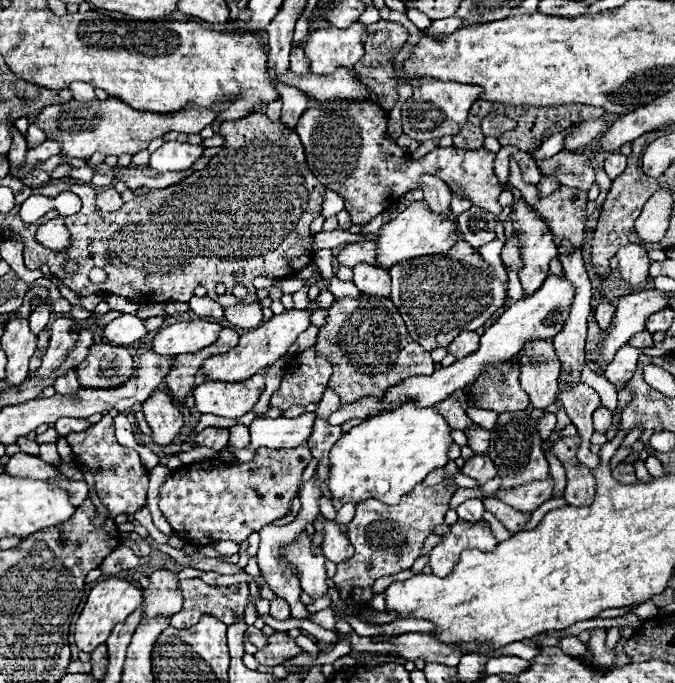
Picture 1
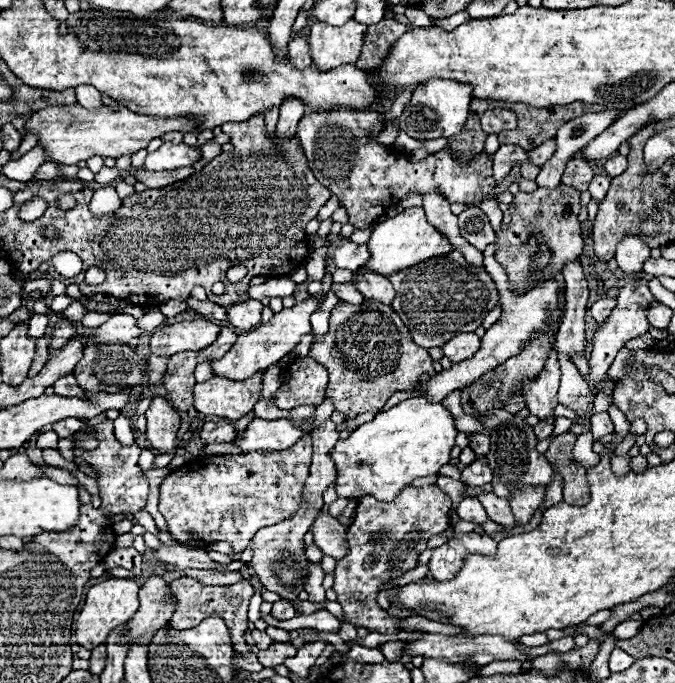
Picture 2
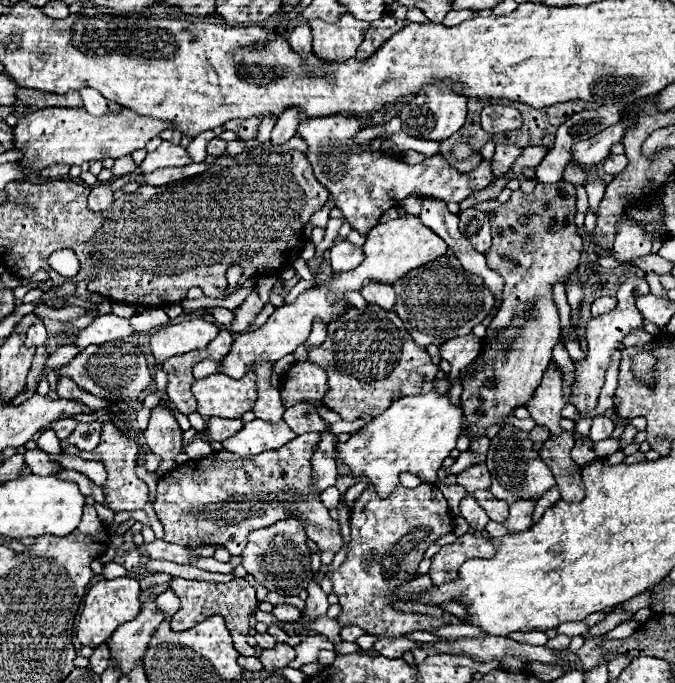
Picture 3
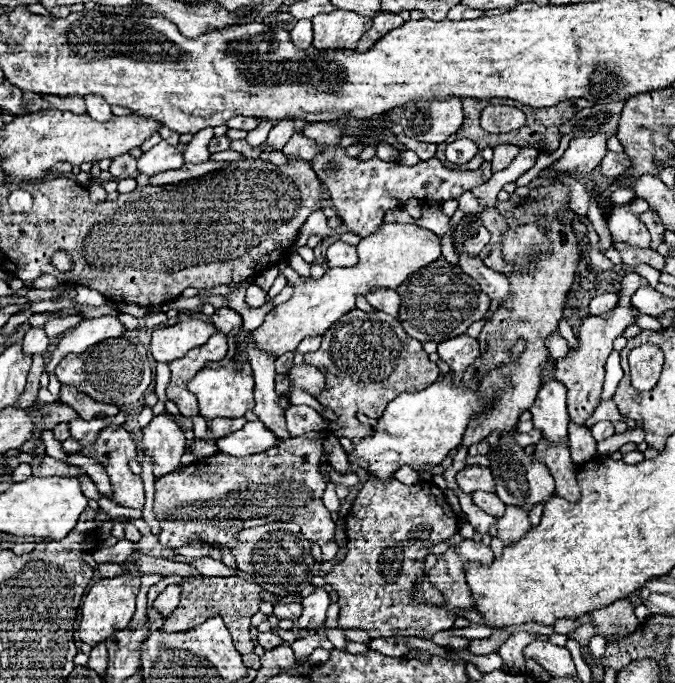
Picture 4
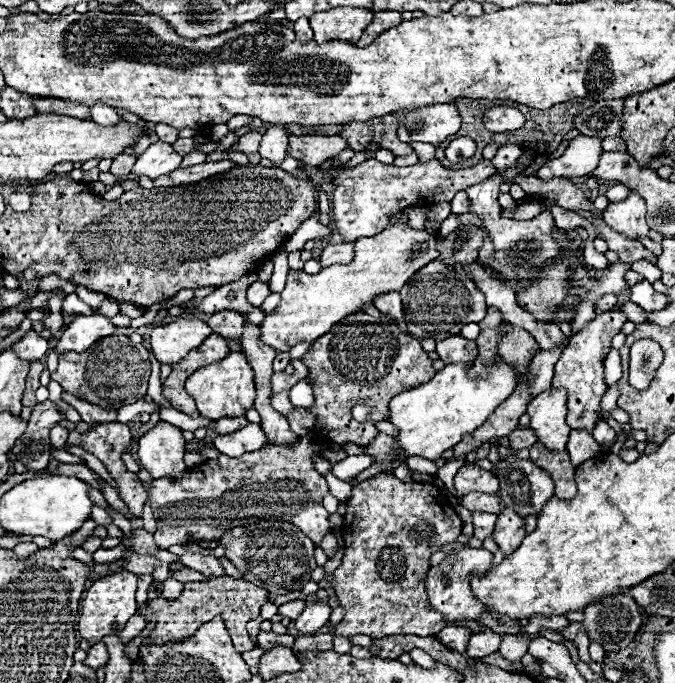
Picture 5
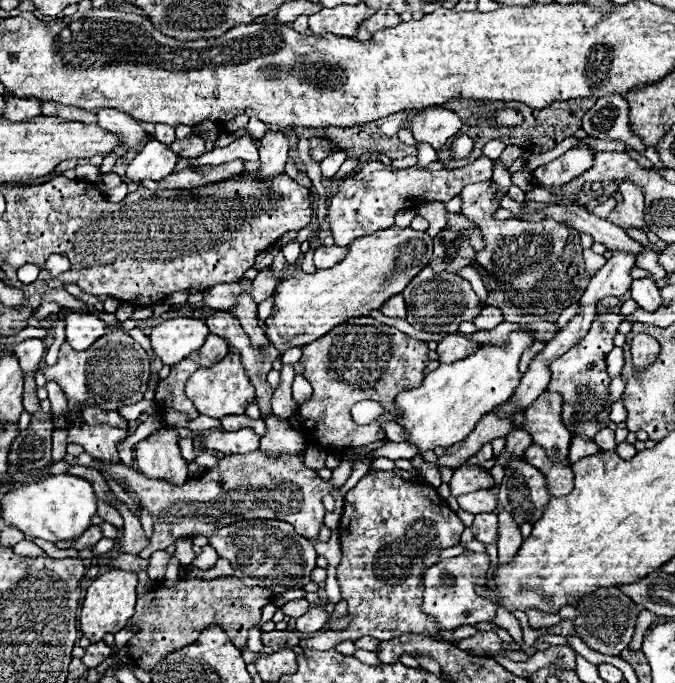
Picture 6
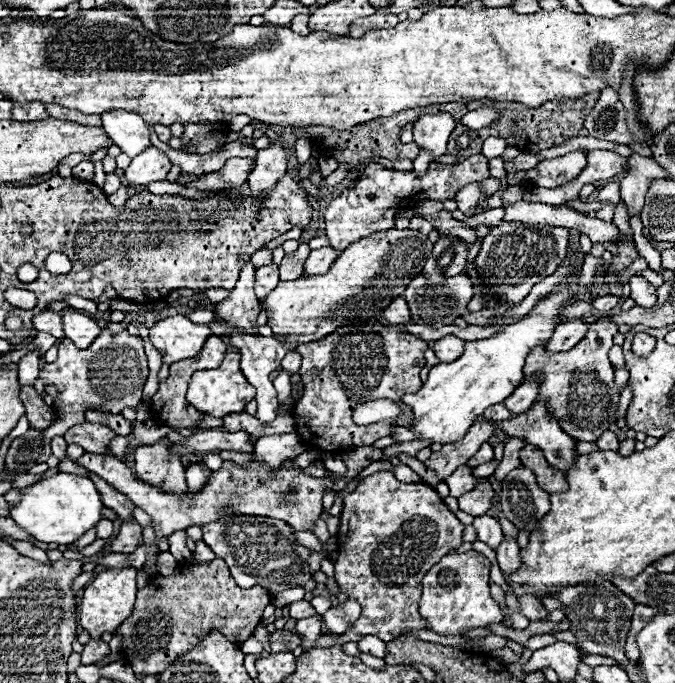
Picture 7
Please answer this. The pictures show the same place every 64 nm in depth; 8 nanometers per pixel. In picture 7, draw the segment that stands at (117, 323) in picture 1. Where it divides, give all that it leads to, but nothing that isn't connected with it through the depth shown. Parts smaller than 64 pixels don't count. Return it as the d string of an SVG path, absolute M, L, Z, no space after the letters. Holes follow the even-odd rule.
M66 312L64 314L64 332L76 344L76 348L88 348L92 340L102 332L100 324L80 312Z

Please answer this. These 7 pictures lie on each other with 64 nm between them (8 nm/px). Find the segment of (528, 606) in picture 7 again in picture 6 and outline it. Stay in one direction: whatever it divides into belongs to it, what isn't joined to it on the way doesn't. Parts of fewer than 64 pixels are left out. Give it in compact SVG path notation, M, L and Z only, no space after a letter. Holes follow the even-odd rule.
M528 610L526 614L530 618L530 628L534 628L534 630L546 628L546 626L556 626L562 622L562 618L558 614L544 614L540 610Z

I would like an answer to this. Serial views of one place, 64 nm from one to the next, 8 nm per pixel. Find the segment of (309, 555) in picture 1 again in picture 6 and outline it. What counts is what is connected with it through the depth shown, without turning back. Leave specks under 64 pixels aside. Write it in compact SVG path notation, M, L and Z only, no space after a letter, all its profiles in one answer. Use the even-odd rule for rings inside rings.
M310 606L308 612L298 618L296 630L302 634L314 634L314 632L320 632L326 622L328 622L328 612L324 608Z

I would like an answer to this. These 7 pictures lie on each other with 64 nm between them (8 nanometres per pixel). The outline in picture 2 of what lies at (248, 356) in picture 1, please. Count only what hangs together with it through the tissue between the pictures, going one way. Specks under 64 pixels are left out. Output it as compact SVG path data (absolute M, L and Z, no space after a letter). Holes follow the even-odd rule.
M310 296L302 304L296 304L294 308L284 308L282 312L274 314L270 322L260 324L258 328L254 328L246 334L240 334L236 344L222 358L210 362L212 374L224 376L228 380L244 380L244 378L252 376L254 372L260 372L260 370L274 366L280 358L284 358L300 342L302 334L308 334L312 330L310 328L310 314L320 308L320 302L322 302L320 298Z

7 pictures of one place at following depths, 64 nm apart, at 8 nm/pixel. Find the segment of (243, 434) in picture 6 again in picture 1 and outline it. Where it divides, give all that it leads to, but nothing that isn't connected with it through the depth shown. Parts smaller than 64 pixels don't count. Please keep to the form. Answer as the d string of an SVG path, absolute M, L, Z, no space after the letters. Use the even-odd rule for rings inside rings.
M306 412L298 418L256 418L248 428L250 428L250 446L248 448L260 448L260 446L266 446L266 448L296 448L300 446L302 442L308 440L310 432L312 432L312 424L316 420L316 414L312 412Z

